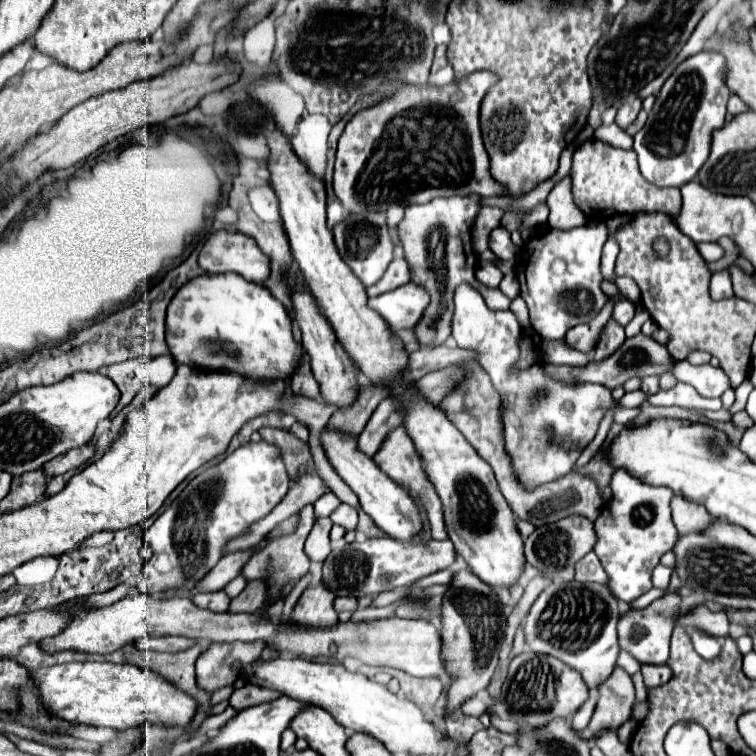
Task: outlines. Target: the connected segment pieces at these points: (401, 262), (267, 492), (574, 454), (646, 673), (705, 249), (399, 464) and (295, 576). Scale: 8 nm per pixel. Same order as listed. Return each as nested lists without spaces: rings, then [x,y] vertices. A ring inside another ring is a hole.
[[[397,248],[395,250],[395,256],[393,256],[393,262],[389,264],[387,272],[383,274],[383,278],[373,284],[371,288],[367,288],[367,296],[379,296],[383,292],[389,292],[389,290],[395,290],[403,284],[407,284],[411,278],[409,278],[409,268],[407,268],[407,262],[403,258],[403,250]]]
[[[265,440],[247,442],[225,456],[221,462],[207,464],[177,496],[177,500],[155,520],[155,524],[145,532],[145,542],[153,548],[153,558],[145,564],[143,576],[139,576],[139,590],[143,594],[159,594],[167,588],[191,588],[199,578],[203,578],[223,556],[223,546],[229,538],[245,532],[251,522],[263,518],[273,510],[285,496],[289,488],[289,476],[281,460],[281,450]]]
[[[469,284],[455,290],[453,338],[459,348],[471,350],[479,366],[491,376],[495,390],[503,402],[505,448],[513,458],[515,474],[525,488],[535,488],[543,482],[557,480],[573,470],[583,448],[593,440],[603,414],[615,408],[611,390],[599,384],[565,384],[553,380],[545,372],[545,362],[519,370],[519,340],[521,326],[513,312],[495,312],[487,308],[483,296]]]
[[[643,664],[641,666],[641,672],[643,672],[643,678],[645,678],[645,686],[647,688],[655,688],[655,686],[661,686],[665,682],[671,680],[673,672],[671,668],[665,664],[665,666],[649,666],[649,664]]]
[[[711,242],[711,244],[697,244],[701,256],[705,258],[705,262],[715,262],[723,256],[723,248],[717,244],[717,242]]]
[[[397,426],[395,432],[389,432],[389,434],[387,434],[387,438],[385,438],[383,444],[381,444],[381,448],[375,452],[373,460],[377,460],[377,466],[379,466],[387,476],[391,476],[397,484],[409,488],[411,492],[415,492],[415,494],[421,498],[421,502],[425,504],[427,514],[429,514],[429,524],[431,524],[433,538],[435,538],[435,540],[447,540],[447,532],[445,532],[445,524],[443,524],[443,512],[441,512],[439,496],[435,494],[433,484],[425,478],[423,462],[421,462],[417,450],[415,450],[413,440],[411,440],[409,434],[405,432],[405,426]]]
[[[307,504],[301,512],[299,512],[299,520],[297,520],[297,528],[293,532],[287,532],[285,536],[275,536],[271,538],[263,548],[255,550],[251,554],[251,558],[245,562],[245,566],[241,568],[241,576],[247,578],[249,582],[253,580],[263,580],[267,586],[267,602],[265,608],[267,610],[271,604],[275,604],[277,600],[281,600],[285,594],[289,594],[291,584],[301,580],[309,568],[311,568],[311,558],[305,554],[305,540],[311,532],[315,524],[315,516],[313,516],[313,505]]]

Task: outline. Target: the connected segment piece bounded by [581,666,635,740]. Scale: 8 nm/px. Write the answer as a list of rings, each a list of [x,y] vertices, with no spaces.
[[[615,666],[611,676],[597,688],[597,708],[589,726],[585,728],[585,732],[581,732],[581,736],[591,740],[603,728],[617,730],[621,722],[629,718],[633,704],[635,704],[633,680],[621,666]]]

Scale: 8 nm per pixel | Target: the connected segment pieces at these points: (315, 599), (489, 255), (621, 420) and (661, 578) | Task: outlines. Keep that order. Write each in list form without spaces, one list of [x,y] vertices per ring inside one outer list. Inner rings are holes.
[[[323,584],[315,588],[307,588],[295,610],[293,610],[293,624],[311,626],[311,628],[331,628],[337,624],[337,614],[333,610],[333,592],[329,592]]]
[[[481,206],[480,212],[475,220],[471,238],[473,238],[473,248],[479,254],[481,260],[495,260],[495,254],[489,250],[489,236],[491,231],[500,225],[504,211],[498,207]]]
[[[617,410],[617,412],[615,412],[615,422],[627,426],[627,424],[631,424],[639,414],[641,414],[639,410]]]
[[[657,564],[653,570],[653,586],[655,588],[667,588],[669,586],[669,576],[671,576],[671,568]]]

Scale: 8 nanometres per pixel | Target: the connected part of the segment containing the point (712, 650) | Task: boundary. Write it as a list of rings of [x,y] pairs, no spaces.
[[[693,630],[691,632],[691,640],[693,640],[695,650],[703,658],[707,658],[707,660],[715,660],[719,656],[719,652],[721,652],[721,640],[715,640],[715,638],[699,632],[699,630]]]

